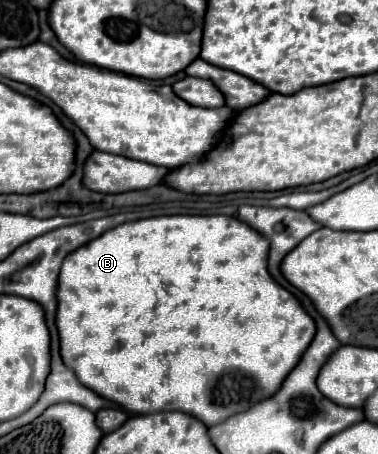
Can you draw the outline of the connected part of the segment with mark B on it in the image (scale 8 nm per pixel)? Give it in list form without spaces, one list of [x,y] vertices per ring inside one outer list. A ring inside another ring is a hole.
[[[168,215],[118,225],[114,231],[108,231],[106,235],[94,239],[94,243],[86,243],[86,247],[70,253],[66,257],[66,263],[62,265],[58,277],[60,303],[56,313],[62,359],[66,359],[66,365],[74,369],[78,379],[82,379],[82,383],[86,383],[88,387],[94,387],[98,395],[106,395],[106,399],[142,415],[176,409],[190,413],[212,427],[214,423],[222,423],[222,419],[228,419],[230,415],[254,407],[254,403],[270,399],[274,393],[278,393],[290,369],[296,367],[296,363],[310,347],[316,327],[312,317],[298,303],[298,299],[268,273],[268,251],[270,241],[262,233],[254,231],[248,223],[228,215]]]

